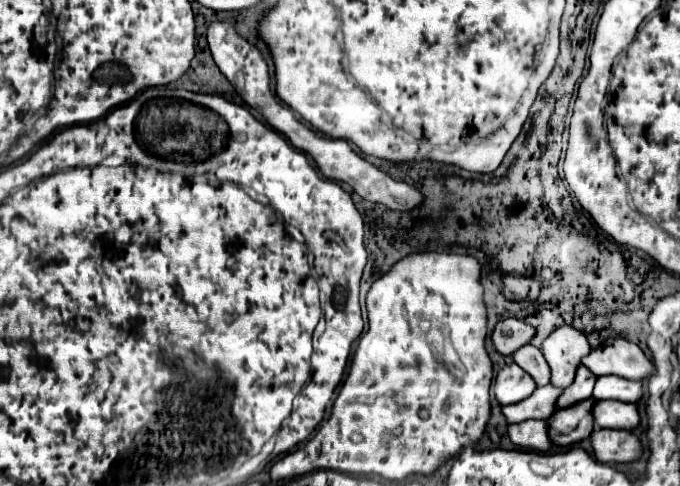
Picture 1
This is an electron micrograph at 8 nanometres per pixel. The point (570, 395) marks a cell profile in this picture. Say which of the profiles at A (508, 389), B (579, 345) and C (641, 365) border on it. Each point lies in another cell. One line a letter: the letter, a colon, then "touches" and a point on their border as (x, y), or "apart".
A: apart
B: touches (573, 378)
C: touches (589, 369)

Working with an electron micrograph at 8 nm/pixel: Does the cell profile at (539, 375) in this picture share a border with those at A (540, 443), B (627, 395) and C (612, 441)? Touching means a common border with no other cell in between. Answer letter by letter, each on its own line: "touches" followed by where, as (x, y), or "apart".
A: apart
B: apart
C: apart

